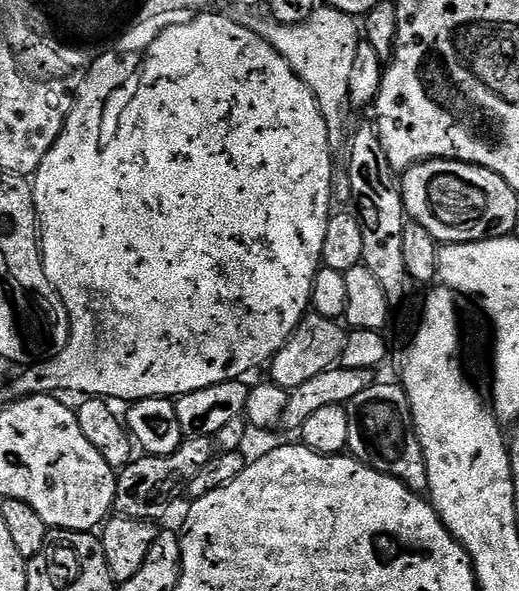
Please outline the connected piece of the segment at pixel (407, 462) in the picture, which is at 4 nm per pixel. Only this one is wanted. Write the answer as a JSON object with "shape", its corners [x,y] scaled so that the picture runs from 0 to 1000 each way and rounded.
{"shape":[[[719,648],[711,658],[697,662],[697,668],[682,668],[667,690],[674,716],[669,765],[721,797],[751,804],[794,832],[815,836],[825,826],[817,758],[802,734],[794,690],[786,687],[786,670],[776,657],[769,650]]]}

